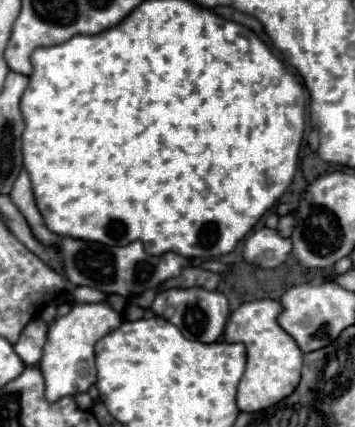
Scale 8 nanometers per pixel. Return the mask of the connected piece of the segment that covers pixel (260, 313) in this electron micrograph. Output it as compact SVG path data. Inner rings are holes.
M258 299L240 305L228 319L224 341L244 343L248 349L248 363L244 377L238 385L238 409L240 411L260 411L276 405L284 397L292 395L300 381L302 371L302 351L296 341L278 325L282 305L274 299Z

